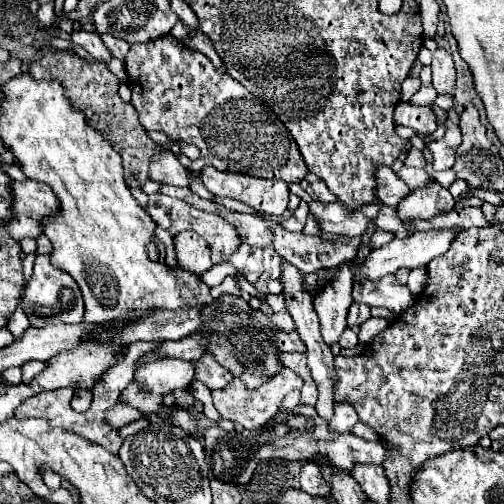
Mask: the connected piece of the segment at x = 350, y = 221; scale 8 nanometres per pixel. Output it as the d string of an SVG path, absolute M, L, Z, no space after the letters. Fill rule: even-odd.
M318 200L310 202L310 212L316 216L322 232L342 232L342 236L360 236L368 228L368 222L376 220L380 204L360 206L360 210L344 210L340 202L320 204Z

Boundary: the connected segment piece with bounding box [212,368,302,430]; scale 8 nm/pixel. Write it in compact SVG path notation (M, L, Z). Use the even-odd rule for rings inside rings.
M282 368L266 384L262 384L254 390L250 390L240 378L232 378L232 382L224 390L212 390L212 400L214 400L214 408L218 410L218 414L224 420L238 422L246 430L256 430L260 426L264 426L280 410L280 404L290 390L300 390L300 388L302 388L302 378L294 370Z

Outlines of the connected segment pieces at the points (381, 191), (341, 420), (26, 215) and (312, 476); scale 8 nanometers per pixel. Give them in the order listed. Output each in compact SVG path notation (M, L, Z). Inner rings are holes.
M376 166L376 196L378 202L396 208L400 200L410 192L406 182L402 182L390 166Z
M340 404L334 410L334 418L330 420L330 428L336 432L350 432L356 426L356 422L358 422L358 418L356 418L354 406Z
M22 180L12 182L12 222L8 222L8 234L20 242L22 238L42 236L40 218L56 214L60 202L52 188L44 182Z
M306 462L306 466L302 468L300 484L302 484L302 490L310 496L330 496L330 486L322 478L322 474L314 462Z

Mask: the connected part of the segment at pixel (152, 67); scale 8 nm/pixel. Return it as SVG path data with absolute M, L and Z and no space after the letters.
M172 34L154 38L152 42L144 44L130 44L130 50L124 58L124 66L128 74L128 86L132 90L132 106L140 116L140 124L146 130L162 130L172 140L194 144L200 148L202 154L196 162L188 160L182 152L178 154L178 160L188 170L198 174L202 168L214 166L226 172L238 172L258 178L278 178L286 184L300 182L308 174L308 168L304 166L304 158L300 158L294 138L282 126L278 116L268 106L264 106L264 102L252 96L240 82L230 78L226 72L216 70L204 54L186 48Z

